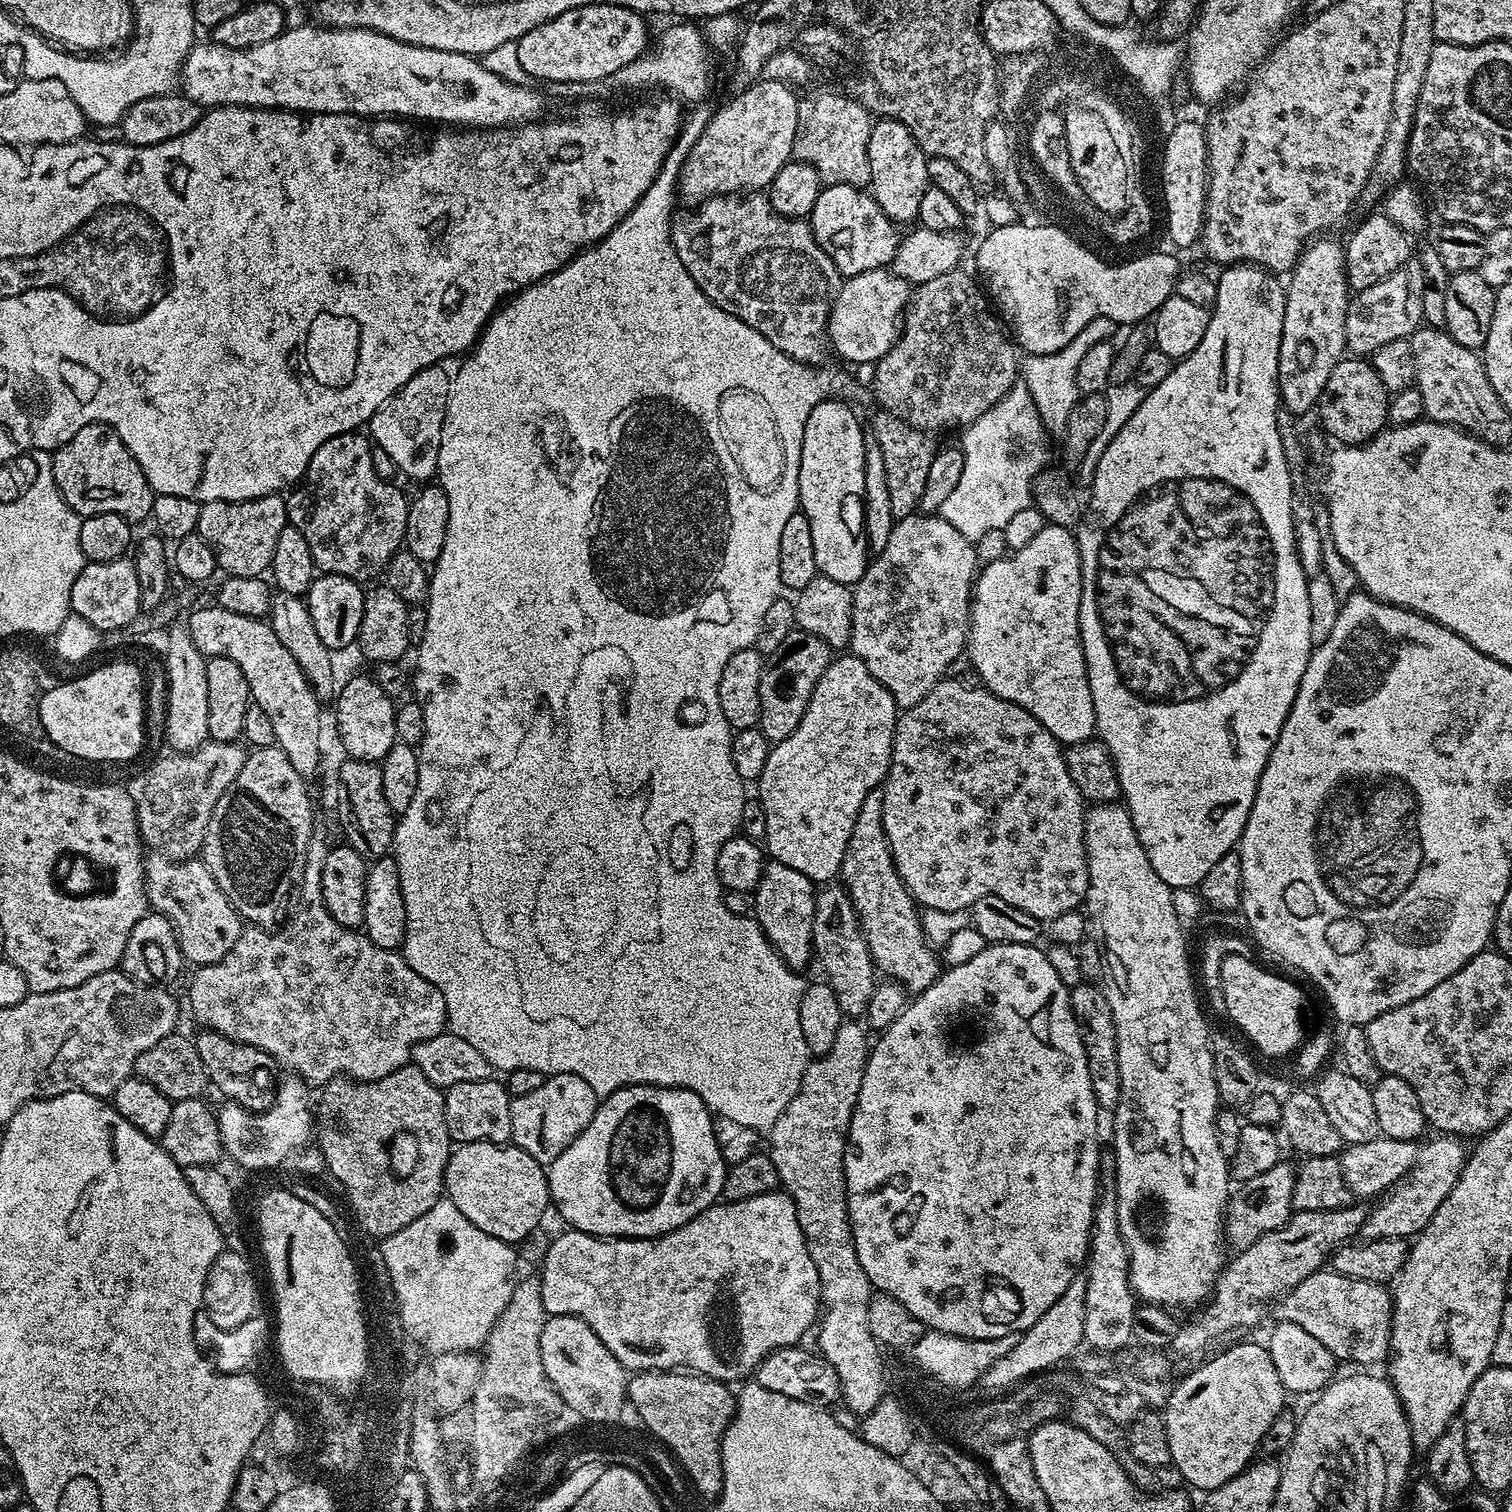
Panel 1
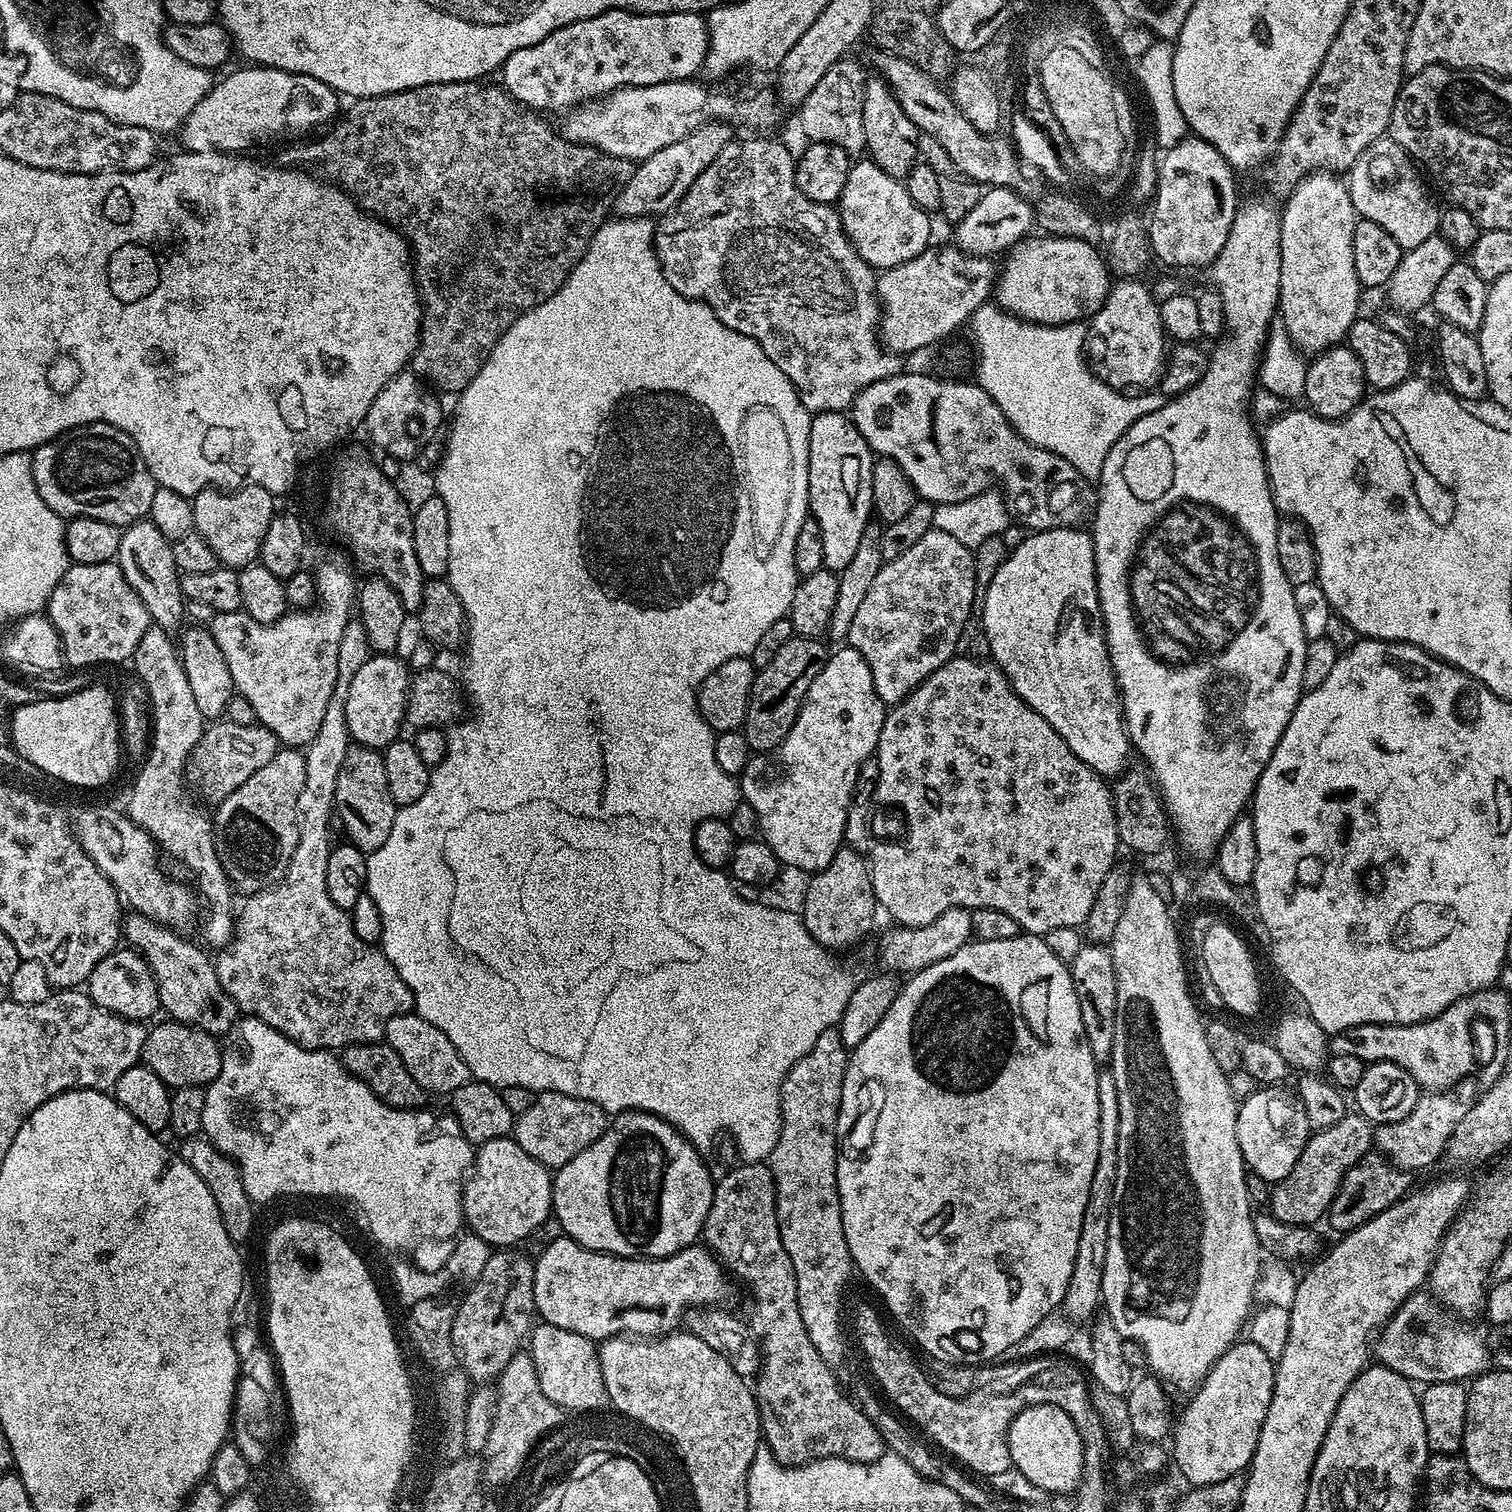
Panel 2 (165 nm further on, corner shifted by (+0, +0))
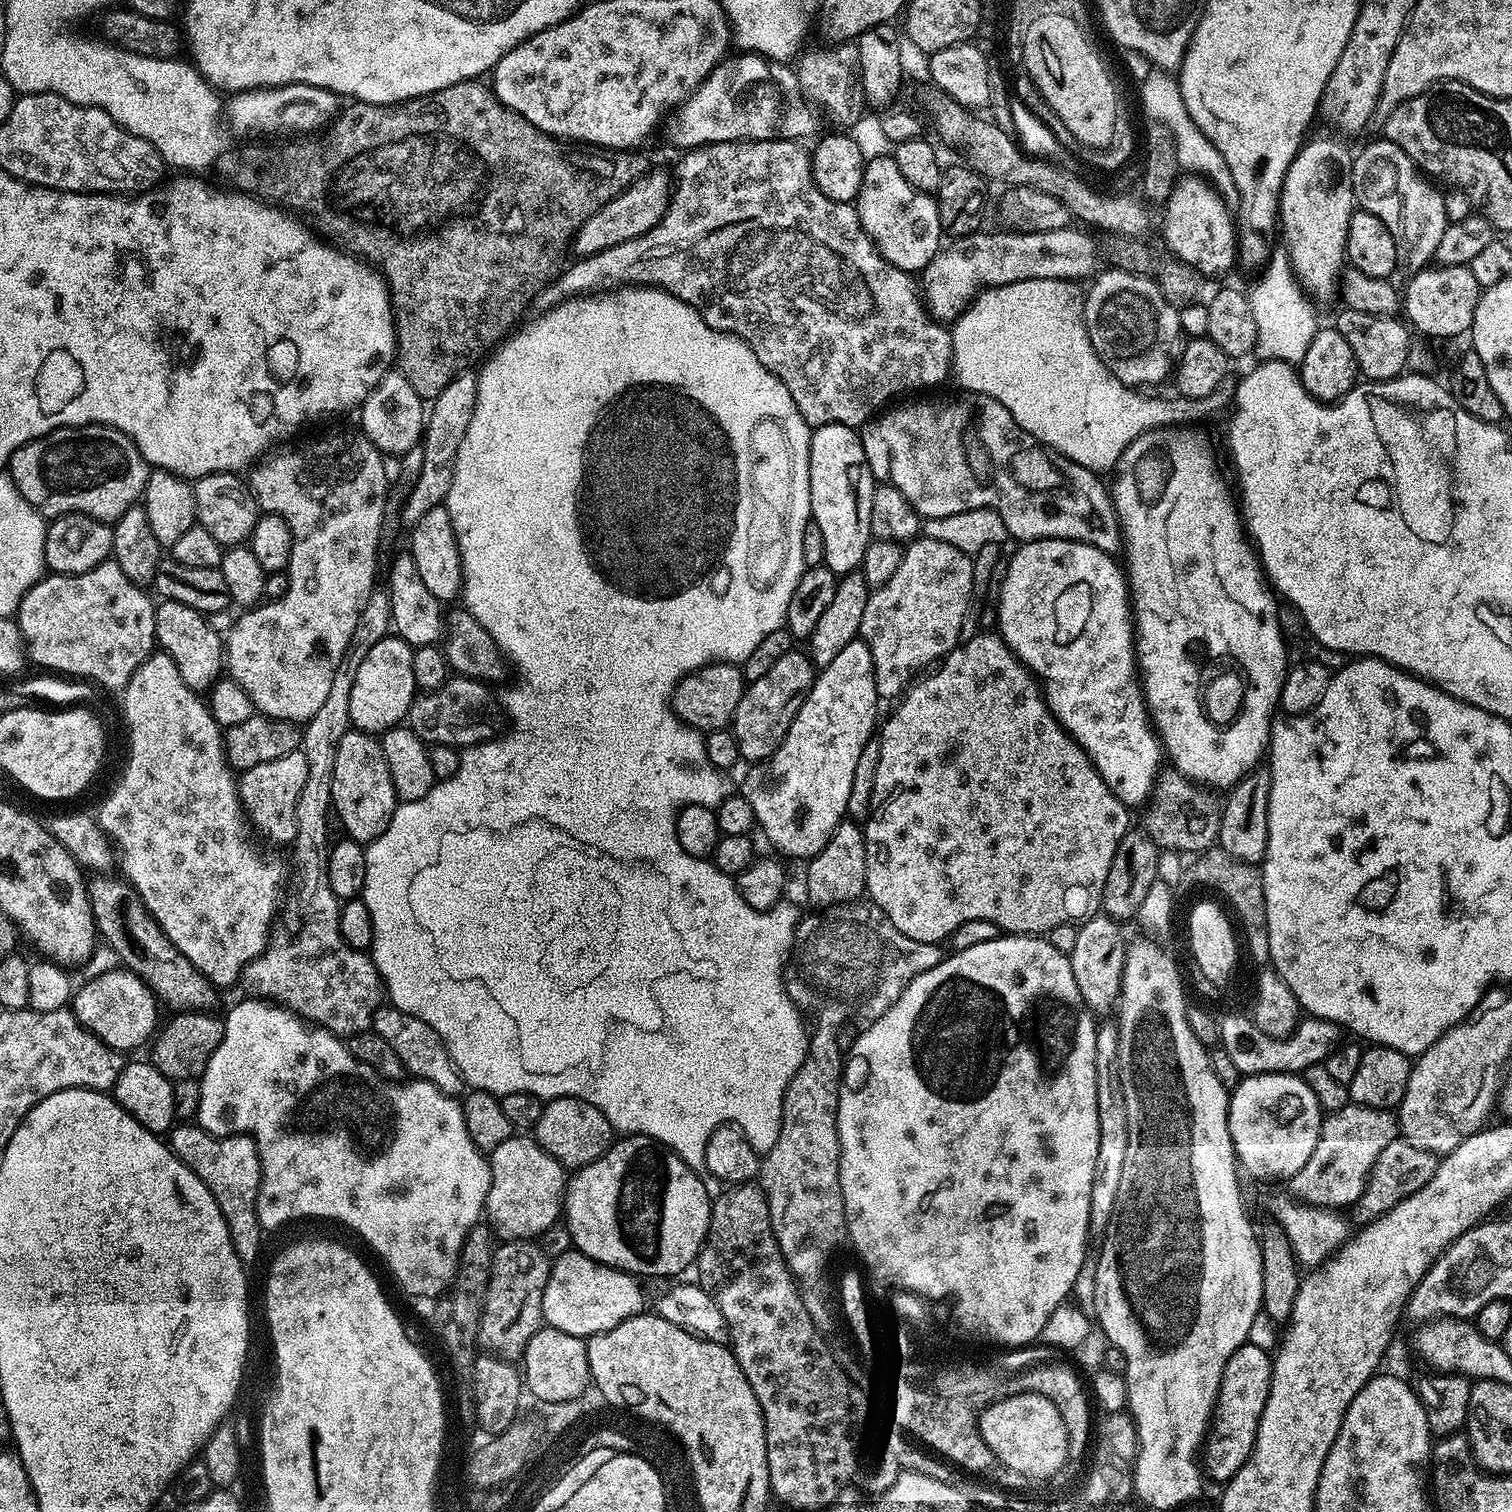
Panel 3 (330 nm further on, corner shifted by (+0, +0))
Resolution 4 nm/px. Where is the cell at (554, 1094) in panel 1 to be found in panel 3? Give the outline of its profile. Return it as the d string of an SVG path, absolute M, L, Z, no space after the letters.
M559 1096L545 1103L542 1118L538 1118L534 1129L534 1139L565 1170L575 1170L585 1168L612 1147L614 1130L602 1114L602 1110L598 1110L598 1106L590 1106L590 1102L582 1102L582 1098Z

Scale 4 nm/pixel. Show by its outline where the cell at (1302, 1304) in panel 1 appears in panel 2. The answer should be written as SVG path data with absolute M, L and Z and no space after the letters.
M1421 1290L1406 1298L1406 1302L1402 1302L1399 1310L1380 1329L1374 1340L1374 1356L1375 1359L1376 1356L1380 1359L1377 1361L1383 1367L1394 1370L1405 1380L1420 1386L1438 1382L1468 1382L1490 1368L1489 1341L1487 1344L1472 1327L1471 1323L1461 1320L1459 1316L1437 1303L1427 1291Z

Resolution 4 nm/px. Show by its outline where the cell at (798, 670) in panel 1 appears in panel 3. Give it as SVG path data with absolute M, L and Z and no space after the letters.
M803 651L800 652L787 652L769 672L762 674L762 678L751 681L745 687L730 725L738 742L741 761L763 762L772 759L786 738L802 702L806 702L818 672L811 659Z

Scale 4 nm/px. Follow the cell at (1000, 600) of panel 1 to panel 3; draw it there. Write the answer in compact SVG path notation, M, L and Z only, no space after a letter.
M1030 540L1017 548L1000 584L998 635L1042 681L1048 709L1084 748L1109 790L1129 806L1147 801L1162 772L1162 741L1150 719L1138 675L1130 589L1121 565L1116 565L1117 557L1077 540Z

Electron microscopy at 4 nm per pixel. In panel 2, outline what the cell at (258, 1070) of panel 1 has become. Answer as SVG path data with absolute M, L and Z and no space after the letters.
M128 914L122 920L123 939L139 950L152 968L161 1009L165 1013L168 1011L167 1015L179 1024L189 1024L198 1030L206 1030L206 1034L224 1038L238 1024L238 1009L234 998L230 998L230 994L222 990L213 957L208 957L199 943L191 944L186 937L180 935L184 934L148 916Z

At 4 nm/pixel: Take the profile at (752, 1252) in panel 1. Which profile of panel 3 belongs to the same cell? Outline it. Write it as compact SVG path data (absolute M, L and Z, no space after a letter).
M571 1250L551 1261L546 1290L542 1294L544 1324L581 1338L618 1326L630 1316L641 1315L637 1277L608 1264L599 1264L584 1252Z

